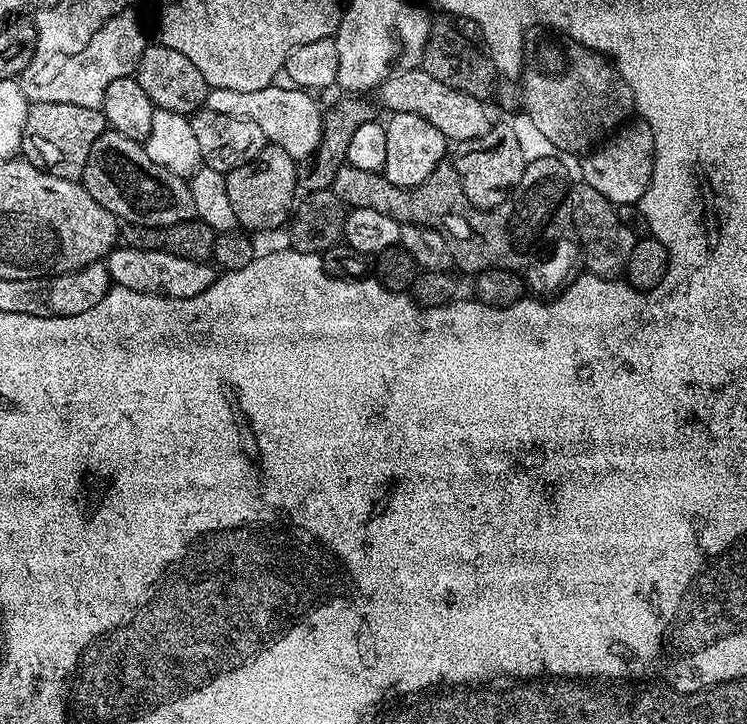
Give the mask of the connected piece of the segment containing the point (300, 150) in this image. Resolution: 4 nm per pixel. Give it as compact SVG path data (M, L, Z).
M273 86L262 90L250 90L250 94L214 88L209 91L206 106L210 110L218 110L218 114L230 114L255 122L262 130L265 141L286 150L286 154L290 154L292 160L304 162L315 153L324 129L322 108L308 96L311 95L302 88L282 90L278 86Z

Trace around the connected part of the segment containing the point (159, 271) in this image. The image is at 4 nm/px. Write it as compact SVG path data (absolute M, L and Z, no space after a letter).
M127 246L113 248L106 257L106 267L115 287L170 298L192 298L209 288L218 275L217 269L203 260L182 258L166 250L138 250Z

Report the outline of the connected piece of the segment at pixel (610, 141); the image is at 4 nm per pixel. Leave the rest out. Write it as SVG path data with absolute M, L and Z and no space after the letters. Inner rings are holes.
M639 118L633 119L619 130L613 131L603 142L597 143L584 158L580 164L580 172L584 175L581 176L583 183L594 186L594 190L598 190L602 198L614 205L639 205L652 177L654 134L647 122Z

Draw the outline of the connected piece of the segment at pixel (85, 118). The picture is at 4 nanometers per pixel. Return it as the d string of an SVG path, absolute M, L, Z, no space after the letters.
M42 102L28 109L25 129L22 130L20 152L23 159L58 178L79 181L84 175L90 146L106 131L106 121L100 108L70 106L70 102Z

